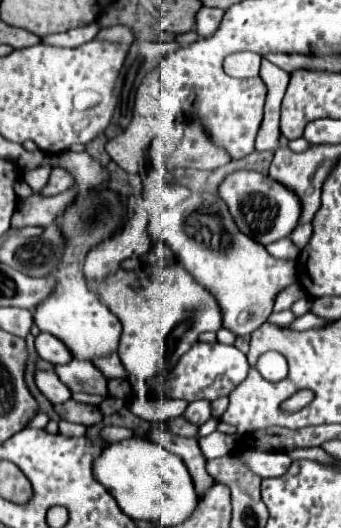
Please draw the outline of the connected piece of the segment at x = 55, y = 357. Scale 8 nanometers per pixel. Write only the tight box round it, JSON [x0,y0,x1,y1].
[35,332,73,366]

